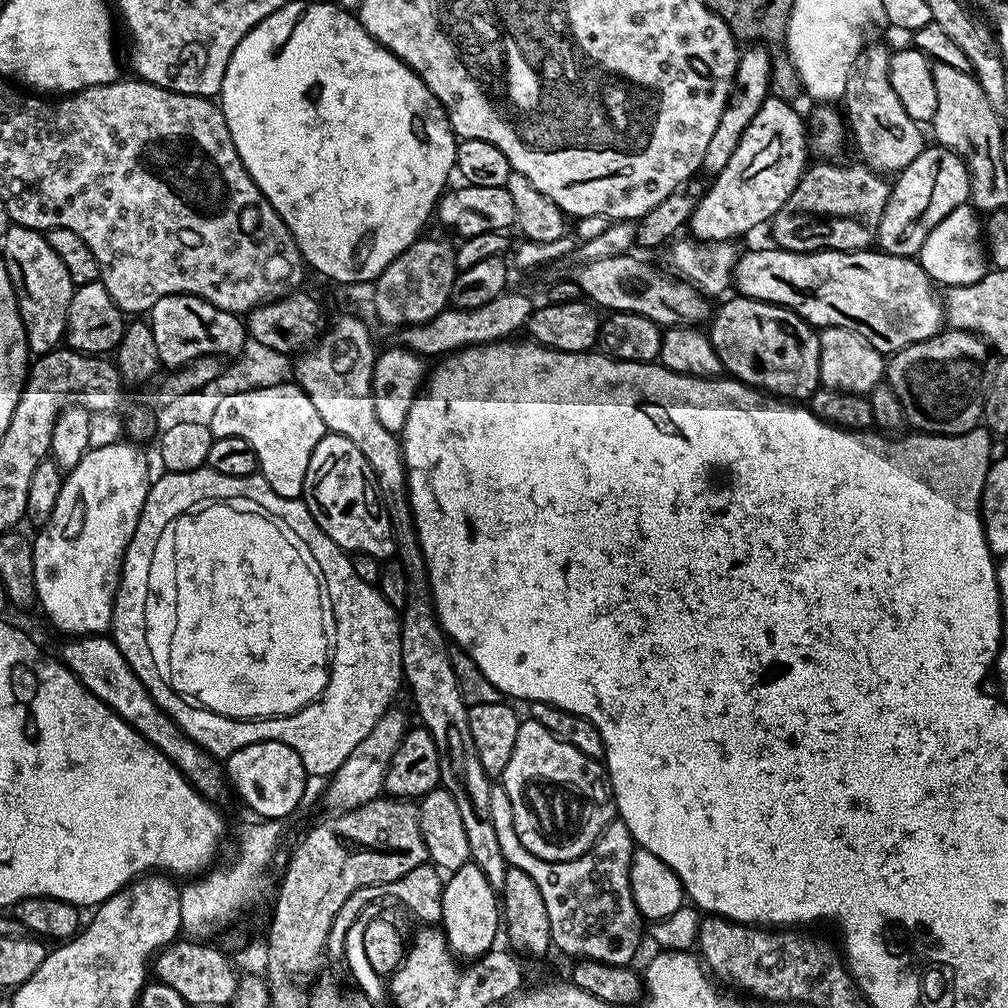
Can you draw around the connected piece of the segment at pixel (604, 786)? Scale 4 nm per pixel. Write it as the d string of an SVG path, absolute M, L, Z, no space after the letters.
M531 718L520 721L514 754L506 762L502 786L514 810L518 842L543 860L578 858L590 850L604 827L617 815L605 765L582 754L582 750L574 750L570 742L562 742Z

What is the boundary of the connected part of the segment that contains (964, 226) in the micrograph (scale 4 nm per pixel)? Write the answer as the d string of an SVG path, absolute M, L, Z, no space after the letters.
M971 203L950 210L950 214L946 214L946 218L942 218L942 222L930 230L926 242L920 247L918 263L928 279L937 285L973 284L983 278L986 271L986 245L982 239L981 217Z

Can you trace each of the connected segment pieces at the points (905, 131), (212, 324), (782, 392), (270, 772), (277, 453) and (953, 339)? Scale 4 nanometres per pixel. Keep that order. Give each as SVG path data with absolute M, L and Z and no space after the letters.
M865 43L858 58L854 58L854 66L846 78L842 105L851 139L852 136L856 139L856 148L860 151L859 159L874 172L899 174L903 168L910 166L910 162L914 162L914 158L918 158L918 154L924 152L926 141L920 133L921 125L906 114L906 106L902 106L898 94L894 94L889 70L889 49L880 44Z
M167 296L162 298L150 310L150 323L154 330L154 342L158 345L158 358L161 365L172 370L189 364L194 358L202 358L203 356L236 358L244 351L246 343L245 321L237 313L222 310L197 296Z
M733 295L733 300L725 299L720 309L713 311L706 328L708 341L720 359L721 369L728 368L735 379L765 394L771 394L784 402L806 402L820 383L820 332L796 312L777 304L767 304L749 296Z
M280 740L254 742L227 757L226 776L236 792L265 820L283 821L300 804L304 796L306 773L299 754Z
M295 382L227 395L215 409L208 428L215 438L246 438L254 446L259 475L270 482L274 494L291 500L303 497L310 454L326 435L318 410Z
M941 330L917 344L908 344L886 360L886 382L902 402L905 421L917 433L961 436L972 432L984 414L990 348L972 332Z

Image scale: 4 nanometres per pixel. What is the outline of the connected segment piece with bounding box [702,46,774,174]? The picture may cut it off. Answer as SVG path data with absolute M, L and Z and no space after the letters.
M748 46L739 53L736 62L736 79L732 82L732 93L728 96L726 106L722 110L722 118L710 137L710 143L706 145L704 155L703 171L715 174L722 171L726 162L734 155L734 150L738 150L738 142L742 142L742 134L746 126L750 126L750 118L758 114L762 102L770 95L770 85L772 82L773 57L768 57L767 47Z

